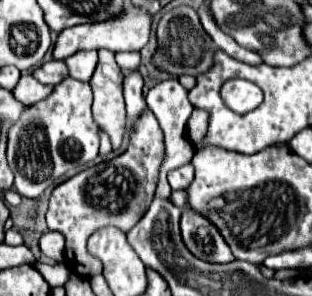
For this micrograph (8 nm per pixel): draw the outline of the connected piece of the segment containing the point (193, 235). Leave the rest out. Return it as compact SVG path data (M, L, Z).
M190 207L182 211L180 229L182 229L182 239L186 247L198 259L204 259L210 263L228 263L234 259L234 255L230 253L230 247L226 245L218 229L214 229L214 225L206 221L206 217L194 213Z

